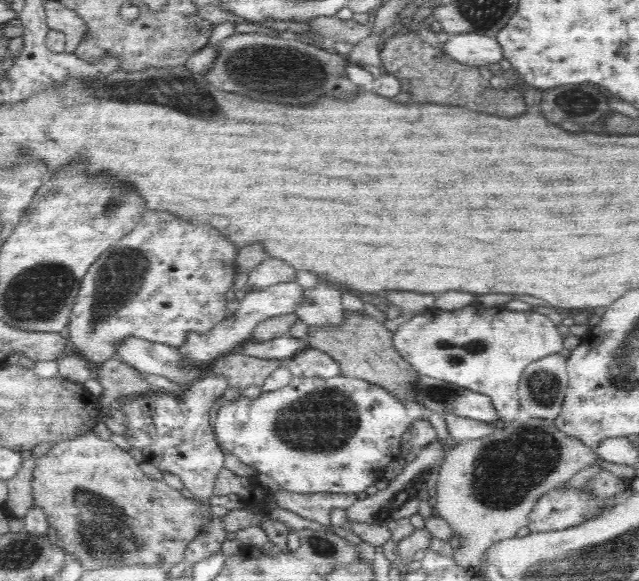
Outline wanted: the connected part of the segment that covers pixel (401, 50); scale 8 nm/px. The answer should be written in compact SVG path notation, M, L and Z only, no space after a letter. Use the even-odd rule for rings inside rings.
M413 32L386 39L379 46L379 56L384 72L388 72L400 80L408 81L414 102L448 104L448 106L466 106L474 112L486 112L496 116L518 116L526 112L524 95L520 87L509 87L496 90L488 80L484 79L478 68L460 64L437 48L422 41L420 35Z

